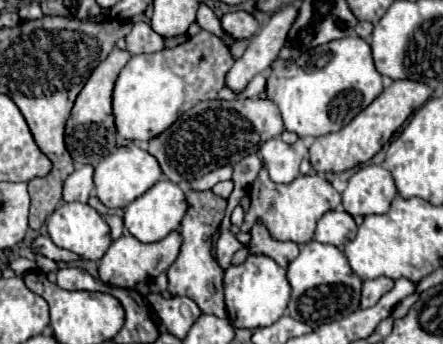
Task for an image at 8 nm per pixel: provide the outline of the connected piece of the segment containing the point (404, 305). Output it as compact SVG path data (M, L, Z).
M412 294L412 296L404 298L404 300L400 300L400 302L396 304L394 312L392 312L392 318L394 318L394 320L398 320L398 318L404 318L404 316L408 314L408 310L412 308L412 304L416 302L416 298L420 298L420 294Z

